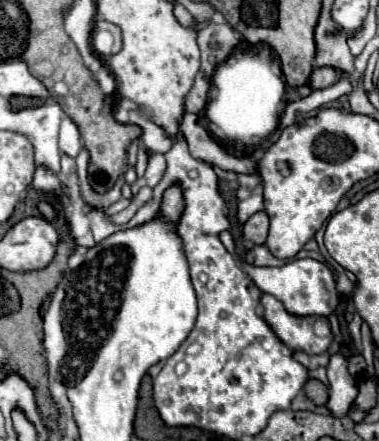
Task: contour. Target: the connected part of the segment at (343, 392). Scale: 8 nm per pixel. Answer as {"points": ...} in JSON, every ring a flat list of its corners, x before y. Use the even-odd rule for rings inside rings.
{"points":[[340,353,330,357,328,381,330,381,330,399,328,399,326,407,336,417,342,417,350,411,350,407,358,395,358,383,348,373,348,361]]}

